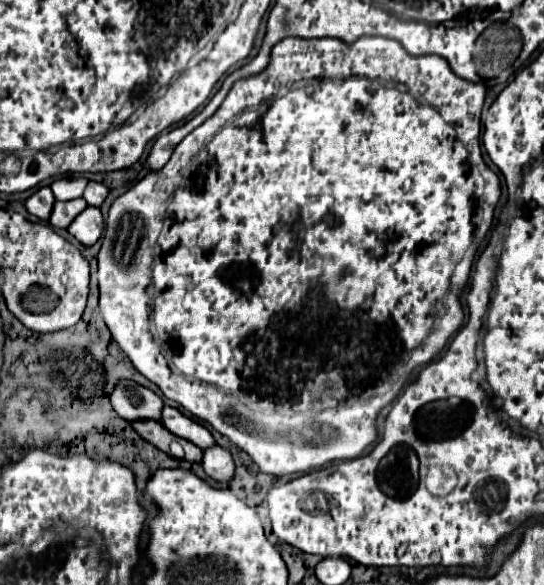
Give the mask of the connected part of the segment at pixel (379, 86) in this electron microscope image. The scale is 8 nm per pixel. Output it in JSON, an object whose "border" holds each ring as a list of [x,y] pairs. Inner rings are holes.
{"border":[[[287,37],[287,39],[279,41],[271,49],[269,65],[267,65],[267,69],[263,69],[263,73],[235,81],[231,91],[227,93],[225,101],[215,111],[215,115],[209,117],[197,129],[193,129],[175,147],[169,163],[161,171],[149,173],[147,177],[137,181],[131,189],[127,189],[123,195],[119,195],[111,203],[109,215],[105,221],[107,229],[103,231],[101,249],[97,255],[97,261],[99,261],[99,277],[97,277],[99,279],[99,313],[105,321],[105,325],[109,327],[111,337],[117,341],[117,345],[123,349],[123,353],[127,353],[127,357],[131,359],[135,369],[141,375],[145,375],[149,381],[153,381],[167,399],[177,401],[181,407],[185,407],[189,413],[193,413],[199,421],[209,423],[215,431],[229,437],[229,441],[233,445],[237,445],[251,457],[251,461],[259,467],[261,473],[269,473],[275,477],[287,477],[287,475],[295,475],[295,473],[307,473],[309,469],[321,469],[329,465],[331,461],[345,461],[345,459],[359,457],[367,447],[371,447],[377,441],[377,415],[381,413],[381,409],[387,407],[399,395],[401,387],[407,383],[413,369],[427,365],[445,347],[445,341],[463,323],[463,317],[465,317],[463,313],[459,313],[459,317],[455,317],[455,321],[439,321],[439,315],[435,319],[435,313],[441,309],[443,297],[449,291],[451,275],[453,275],[453,283],[463,285],[463,289],[469,281],[473,257],[479,247],[477,239],[475,239],[475,245],[471,245],[471,241],[473,241],[473,231],[475,231],[477,189],[483,189],[483,179],[485,179],[485,205],[483,205],[485,221],[481,225],[481,231],[485,231],[485,233],[489,231],[491,221],[493,221],[493,209],[501,199],[499,177],[483,163],[483,157],[481,157],[481,139],[479,137],[484,103],[485,85],[483,83],[463,81],[461,77],[455,77],[455,73],[451,73],[451,67],[447,65],[447,61],[443,61],[443,57],[435,57],[435,55],[411,57],[403,49],[403,45],[399,45],[399,41],[393,41],[393,39],[361,37],[359,41],[355,41],[351,45],[343,45],[343,41],[331,41],[329,37],[321,37],[315,41],[307,41],[301,37],[299,39]],[[311,77],[323,77],[323,81],[313,81],[307,87],[299,85],[299,89],[293,87],[287,95],[277,95],[277,93],[289,89],[289,85],[293,81],[311,79]],[[393,83],[405,83],[409,93],[397,89]],[[285,209],[291,211],[297,217],[297,221],[301,221],[303,229],[301,231],[291,229],[287,233],[273,235],[273,229],[281,223],[281,215]],[[317,423],[327,425],[327,433],[321,435],[319,433],[321,429],[315,429]],[[279,431],[297,431],[299,437],[275,437],[275,435],[287,435],[287,433],[279,433]]]}

